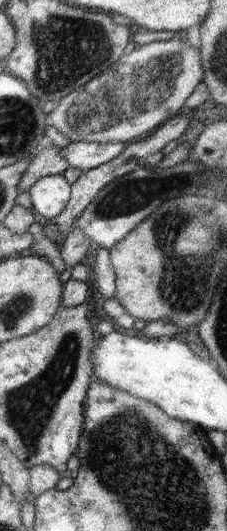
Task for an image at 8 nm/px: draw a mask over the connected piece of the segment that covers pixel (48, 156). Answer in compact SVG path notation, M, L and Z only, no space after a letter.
M43 143L42 149L32 157L32 161L28 162L24 173L20 175L20 181L18 181L18 194L27 191L33 182L36 182L42 177L48 175L61 174L68 167L66 159L58 153L57 147L51 143Z

